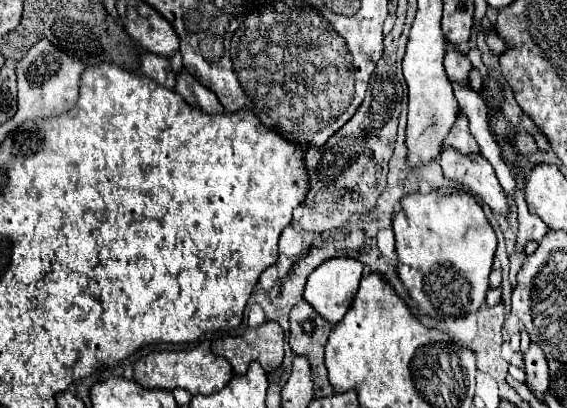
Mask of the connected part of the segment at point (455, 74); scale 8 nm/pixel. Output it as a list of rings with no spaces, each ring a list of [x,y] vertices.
[[[448,43],[446,47],[446,57],[444,57],[444,69],[448,73],[450,79],[468,85],[468,71],[472,69],[472,63],[468,59],[468,55],[460,53],[458,49],[454,49],[454,45]]]

